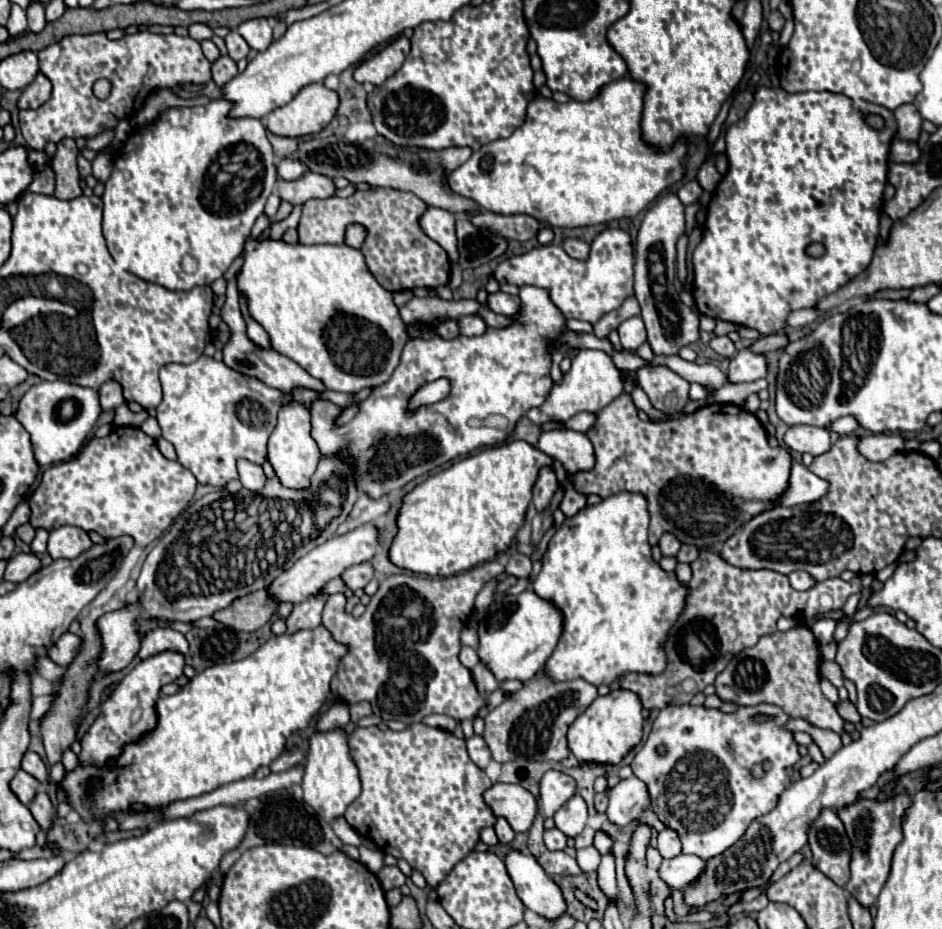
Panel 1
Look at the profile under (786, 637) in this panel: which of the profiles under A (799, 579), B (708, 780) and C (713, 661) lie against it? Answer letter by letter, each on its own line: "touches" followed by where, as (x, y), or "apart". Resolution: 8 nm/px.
A: apart
B: touches (769, 703)
C: touches (741, 651)

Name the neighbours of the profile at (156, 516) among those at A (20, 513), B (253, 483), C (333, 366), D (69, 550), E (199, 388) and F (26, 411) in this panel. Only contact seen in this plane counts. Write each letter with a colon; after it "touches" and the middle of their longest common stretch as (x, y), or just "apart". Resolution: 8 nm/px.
A: touches (29, 507)
B: apart
C: apart
D: touches (70, 525)
E: touches (189, 471)
F: touches (56, 463)

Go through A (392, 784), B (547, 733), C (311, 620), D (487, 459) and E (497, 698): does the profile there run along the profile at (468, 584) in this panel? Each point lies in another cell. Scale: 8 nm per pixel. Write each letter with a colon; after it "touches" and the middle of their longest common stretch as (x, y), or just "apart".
A: touches (415, 722)
B: touches (483, 726)
C: touches (322, 612)
D: touches (472, 567)
E: touches (483, 708)

